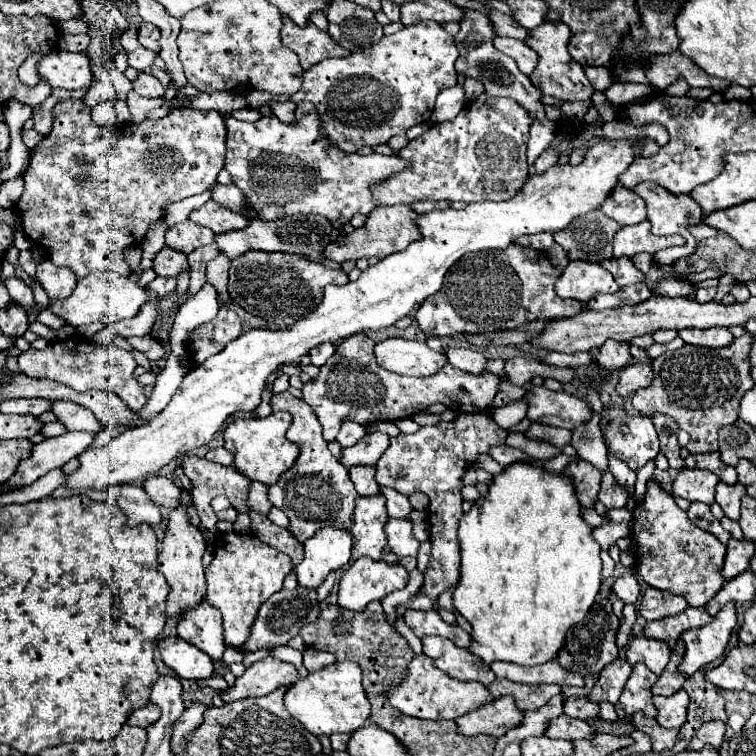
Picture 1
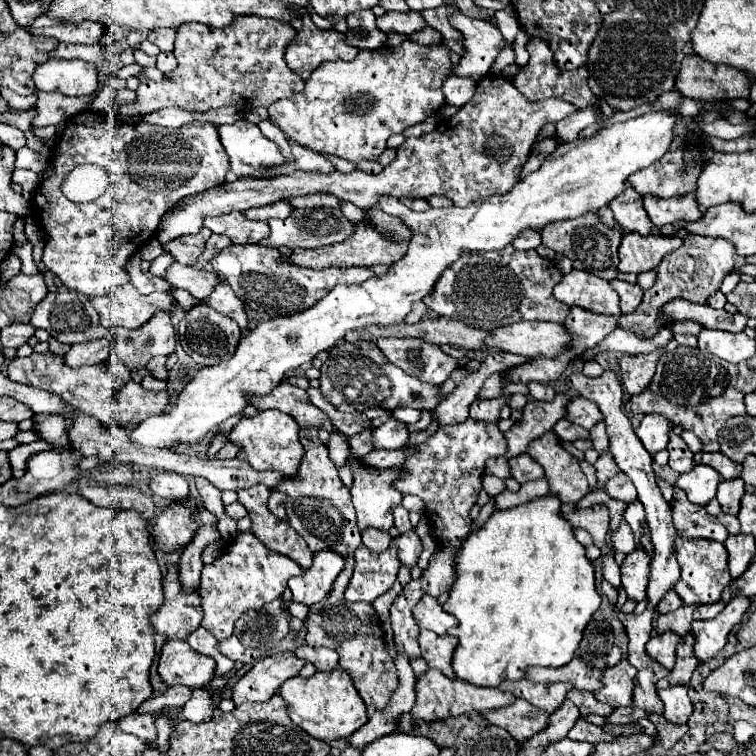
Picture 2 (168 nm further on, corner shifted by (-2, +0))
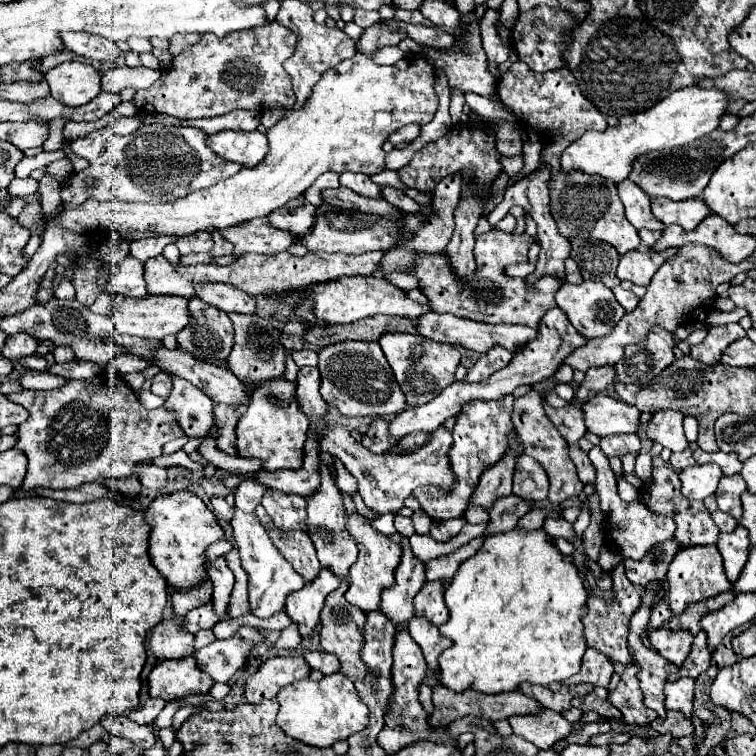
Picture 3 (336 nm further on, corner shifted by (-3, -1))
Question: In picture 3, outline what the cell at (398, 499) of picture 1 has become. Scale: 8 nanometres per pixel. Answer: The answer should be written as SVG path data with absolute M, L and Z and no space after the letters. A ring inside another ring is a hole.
M395 516L395 528L401 536L413 536L415 534L415 528L413 528L413 520L411 518L405 518L405 516Z

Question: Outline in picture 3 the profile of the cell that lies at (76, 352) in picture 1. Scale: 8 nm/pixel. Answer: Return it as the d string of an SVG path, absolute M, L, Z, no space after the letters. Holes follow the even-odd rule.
M101 372L97 376L93 376L91 380L69 380L69 384L65 384L63 388L57 388L57 390L23 390L19 394L9 394L9 400L15 402L15 404L21 404L27 412L29 412L29 418L19 424L17 432L13 436L17 436L17 442L15 442L15 450L21 450L23 454L27 454L27 476L23 480L23 488L53 488L53 490L61 490L61 488L79 488L81 484L87 484L87 482L95 482L95 480L101 480L101 478L123 478L123 476L129 476L133 466L141 460L149 460L149 458L157 458L161 456L161 450L163 446L169 442L169 440L175 440L175 438L181 438L183 432L179 432L179 426L171 420L171 416L167 416L165 408L157 408L157 410L147 410L145 406L141 406L141 402L137 400L135 392L127 386L127 382L117 376L115 372Z

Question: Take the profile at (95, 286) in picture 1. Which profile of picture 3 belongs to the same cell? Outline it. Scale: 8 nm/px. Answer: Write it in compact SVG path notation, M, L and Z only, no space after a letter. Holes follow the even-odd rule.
M115 296L113 322L119 334L131 334L145 340L163 340L167 334L181 332L191 322L187 298L181 296L147 296L147 298L125 298Z

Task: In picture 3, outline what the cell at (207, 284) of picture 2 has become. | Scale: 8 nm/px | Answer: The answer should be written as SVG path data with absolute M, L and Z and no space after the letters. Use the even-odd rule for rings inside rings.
M205 284L199 288L197 296L205 300L211 306L217 306L225 312L237 312L237 314L255 314L257 304L253 296L247 296L245 292L239 292L237 288L231 288L231 284Z

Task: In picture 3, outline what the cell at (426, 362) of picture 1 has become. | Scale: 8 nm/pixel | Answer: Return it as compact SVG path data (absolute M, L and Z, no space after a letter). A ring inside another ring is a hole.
M389 332L379 338L381 350L395 374L397 384L407 396L407 406L421 406L431 402L447 384L455 382L455 370L459 366L459 350L449 344L439 344L433 340L423 340L419 334L409 332Z

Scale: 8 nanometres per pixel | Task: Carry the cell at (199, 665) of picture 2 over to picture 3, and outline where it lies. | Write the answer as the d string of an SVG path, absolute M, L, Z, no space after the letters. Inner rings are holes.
M193 656L187 660L167 660L167 664L157 664L149 674L149 696L163 698L165 702L207 694L211 686L211 676L195 668Z

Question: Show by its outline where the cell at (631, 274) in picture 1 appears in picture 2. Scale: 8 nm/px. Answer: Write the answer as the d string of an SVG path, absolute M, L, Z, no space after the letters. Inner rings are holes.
M620 279L610 281L610 285L620 295L620 311L624 315L632 315L636 311L638 303L642 301L642 287L638 287L638 283L626 283Z

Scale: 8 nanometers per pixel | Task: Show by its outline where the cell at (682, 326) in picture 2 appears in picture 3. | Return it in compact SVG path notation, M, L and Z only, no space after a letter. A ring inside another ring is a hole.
M735 308L733 312L711 312L707 316L707 322L711 322L713 326L719 326L727 322L739 322L743 316L749 316L749 312L745 308Z

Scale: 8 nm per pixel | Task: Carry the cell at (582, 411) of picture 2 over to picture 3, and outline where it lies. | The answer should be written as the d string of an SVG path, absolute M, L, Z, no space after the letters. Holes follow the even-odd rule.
M607 394L591 396L583 404L583 412L587 430L601 438L609 434L627 434L639 430L641 412L635 406L623 400L615 400Z

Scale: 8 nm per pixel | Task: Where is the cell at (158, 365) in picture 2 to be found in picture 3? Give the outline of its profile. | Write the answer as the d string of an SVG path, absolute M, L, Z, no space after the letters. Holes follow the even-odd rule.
M159 372L159 374L153 378L153 384L151 384L151 392L153 392L153 394L167 398L169 392L171 392L171 388L173 388L173 382L171 382L171 378L169 378L167 374Z

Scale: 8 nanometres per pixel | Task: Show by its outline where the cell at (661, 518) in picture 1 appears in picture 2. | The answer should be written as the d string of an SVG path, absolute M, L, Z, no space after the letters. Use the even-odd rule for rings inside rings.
M676 539L676 553L678 553L678 563L682 567L682 575L678 583L674 585L676 593L680 595L682 603L692 605L692 603L716 603L720 601L720 595L724 587L732 581L728 573L728 551L724 543L710 541L710 539Z

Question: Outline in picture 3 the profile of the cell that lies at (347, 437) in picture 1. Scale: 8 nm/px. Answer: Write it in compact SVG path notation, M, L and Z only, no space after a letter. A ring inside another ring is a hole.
M373 420L371 426L369 426L369 430L363 434L361 444L367 450L371 450L371 452L381 454L381 452L387 452L389 446L397 444L399 440L401 438L397 438L397 436L393 436L389 432L389 422L385 422L385 420Z

